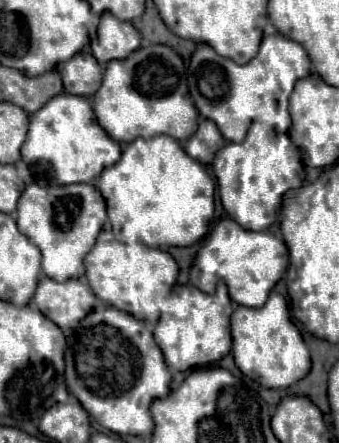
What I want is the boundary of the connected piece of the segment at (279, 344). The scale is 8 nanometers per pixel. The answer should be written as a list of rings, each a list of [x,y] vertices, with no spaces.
[[[271,293],[267,303],[259,309],[237,307],[231,315],[233,333],[233,357],[243,375],[257,381],[267,389],[283,389],[301,381],[311,369],[309,349],[301,337],[301,331],[289,315],[289,307],[283,295]]]

